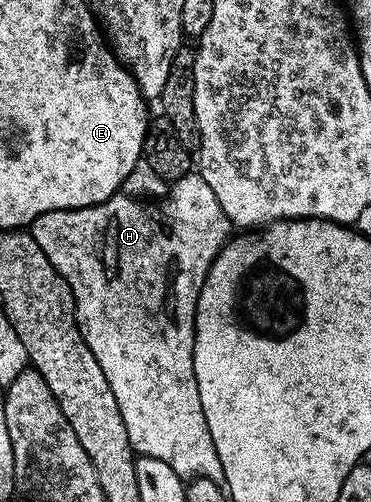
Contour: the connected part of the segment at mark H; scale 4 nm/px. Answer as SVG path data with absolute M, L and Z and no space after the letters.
M200 172L186 174L178 182L173 183L173 185L169 187L165 198L155 201L153 204L147 204L145 201L137 198L115 196L95 206L85 206L84 208L76 208L75 210L53 210L52 212L44 212L40 216L36 216L36 220L30 223L28 232L34 237L36 244L40 244L44 256L48 256L52 268L56 268L56 272L60 276L64 276L64 280L72 288L74 313L78 316L78 327L82 333L82 338L88 344L88 348L92 348L92 356L96 356L96 364L100 364L100 369L104 371L104 376L108 380L108 388L112 388L112 396L116 396L116 404L120 404L120 416L124 416L124 424L128 428L128 440L130 441L130 447L134 449L135 455L164 460L164 464L168 464L168 468L172 468L172 472L176 472L183 480L203 478L204 480L212 480L219 484L225 483L224 468L220 464L220 456L216 456L216 444L212 444L212 432L208 432L206 402L202 402L202 382L198 382L198 306L202 306L202 293L206 291L206 276L212 268L212 264L216 260L218 253L220 253L223 246L230 241L232 237L232 227L228 216L224 212L224 208L220 208L220 200L216 200L216 192L212 192L212 188L208 188L208 180L204 180L204 176Z

